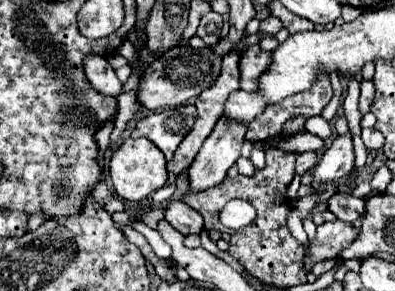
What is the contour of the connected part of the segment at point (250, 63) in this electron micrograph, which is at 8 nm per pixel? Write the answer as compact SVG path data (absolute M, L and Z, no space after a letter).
M250 45L242 51L242 57L240 57L240 89L250 89L250 91L256 89L256 79L268 67L270 57L272 57L272 53L260 51L258 45Z

